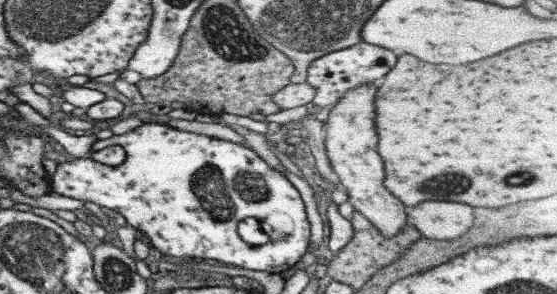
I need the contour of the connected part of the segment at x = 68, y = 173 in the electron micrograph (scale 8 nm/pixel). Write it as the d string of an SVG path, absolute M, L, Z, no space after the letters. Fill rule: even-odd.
M143 123L141 127L124 135L97 140L92 149L99 152L110 145L121 145L126 151L122 164L108 166L96 162L92 157L63 157L52 175L52 191L63 197L84 199L120 213L139 234L150 239L160 256L170 260L175 257L217 259L245 270L281 275L299 263L307 253L311 235L310 221L299 190L251 148L179 131L159 123Z

